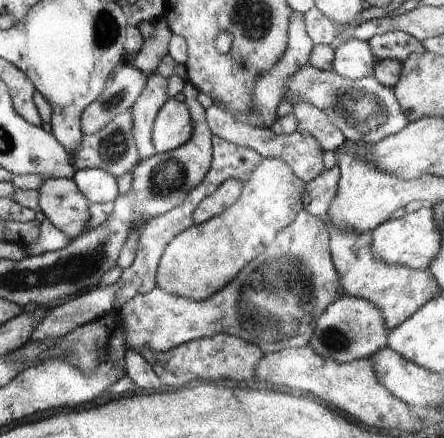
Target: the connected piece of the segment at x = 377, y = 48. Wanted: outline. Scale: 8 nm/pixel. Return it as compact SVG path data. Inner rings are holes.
M397 30L375 36L367 43L377 61L391 58L403 63L411 54L422 54L426 51L422 41L415 39L415 36L407 32Z

